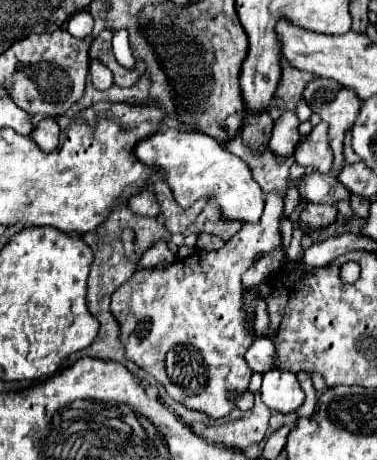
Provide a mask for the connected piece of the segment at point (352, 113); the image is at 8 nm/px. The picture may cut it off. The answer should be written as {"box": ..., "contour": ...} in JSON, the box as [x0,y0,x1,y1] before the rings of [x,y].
{"box":[302,76,360,176],"contour":[[[314,76],[314,80],[308,82],[302,96],[310,106],[310,110],[320,114],[322,120],[330,126],[328,136],[330,136],[330,146],[334,150],[332,174],[336,176],[344,166],[344,154],[342,154],[344,134],[350,130],[350,126],[358,116],[360,100],[356,98],[354,90],[348,90],[338,82],[332,82],[332,78],[320,78],[320,76]]]}

